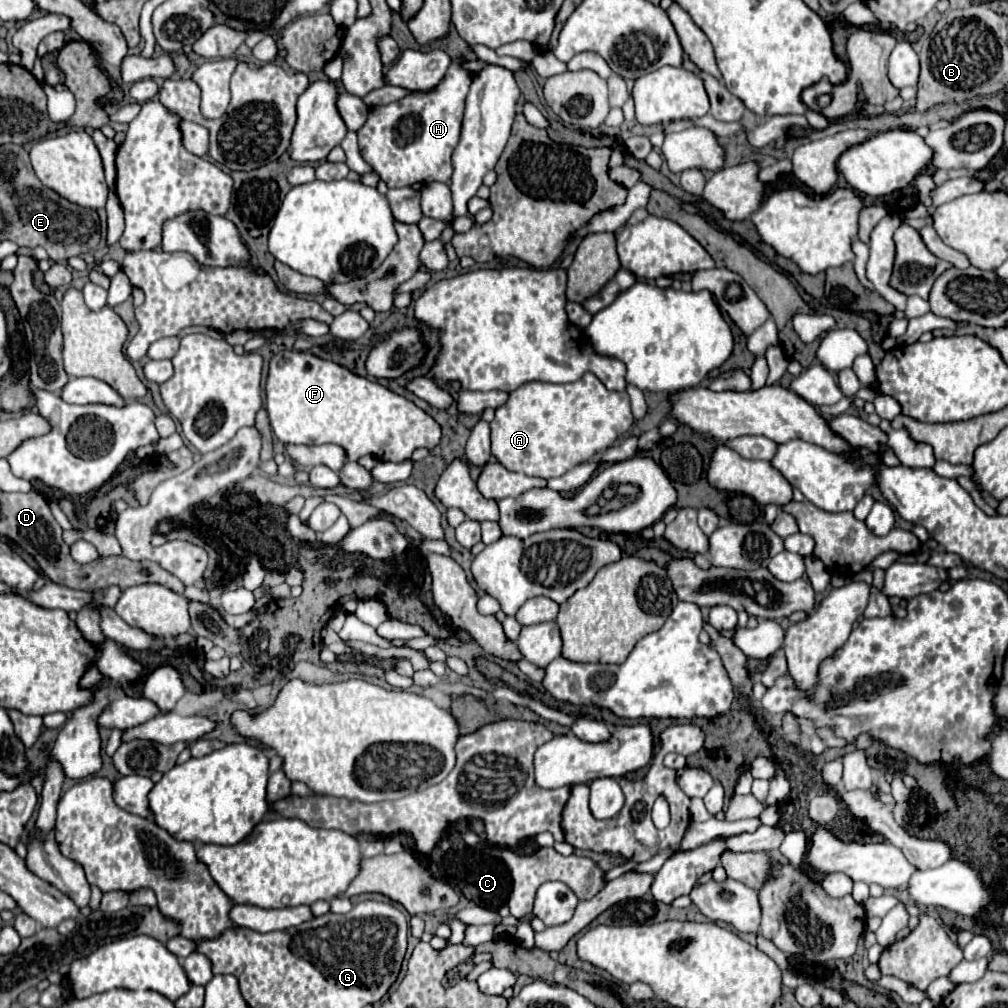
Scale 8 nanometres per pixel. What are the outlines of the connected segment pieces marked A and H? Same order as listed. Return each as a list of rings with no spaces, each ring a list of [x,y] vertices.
[[[585,373],[583,379],[575,381],[575,383],[565,383],[565,385],[555,385],[555,383],[541,383],[541,381],[533,381],[533,383],[525,383],[519,389],[515,389],[509,395],[509,401],[505,405],[501,405],[495,411],[495,419],[491,421],[491,449],[493,449],[493,457],[505,465],[509,471],[515,473],[523,473],[523,475],[531,475],[531,477],[543,477],[543,479],[551,479],[551,477],[559,477],[563,473],[567,473],[569,469],[573,469],[575,465],[581,465],[583,461],[591,459],[595,453],[609,449],[619,437],[623,437],[633,425],[633,413],[631,413],[631,405],[629,405],[629,397],[627,393],[619,393],[619,391],[611,391],[607,389],[593,373]]]
[[[451,63],[443,81],[429,93],[413,93],[389,105],[373,107],[367,123],[357,131],[363,159],[387,183],[407,187],[413,183],[449,181],[453,175],[451,153],[459,143],[465,97],[473,75],[459,63]]]

